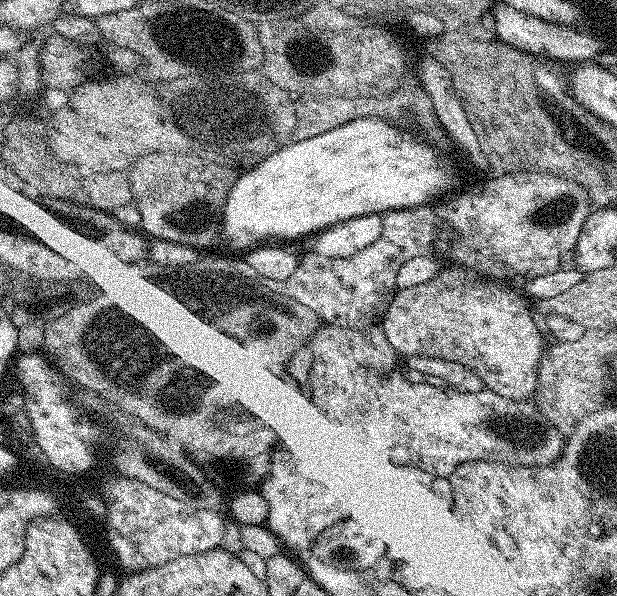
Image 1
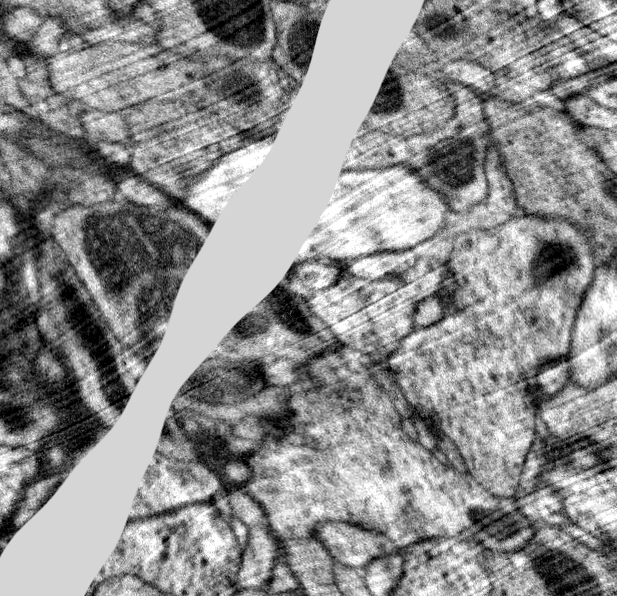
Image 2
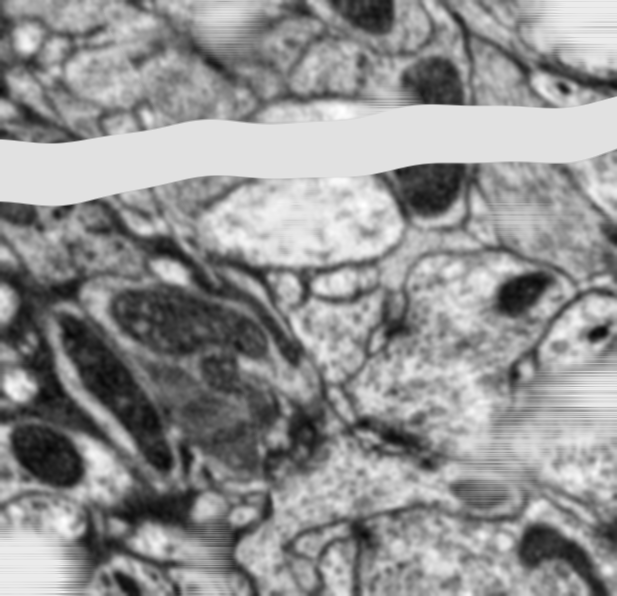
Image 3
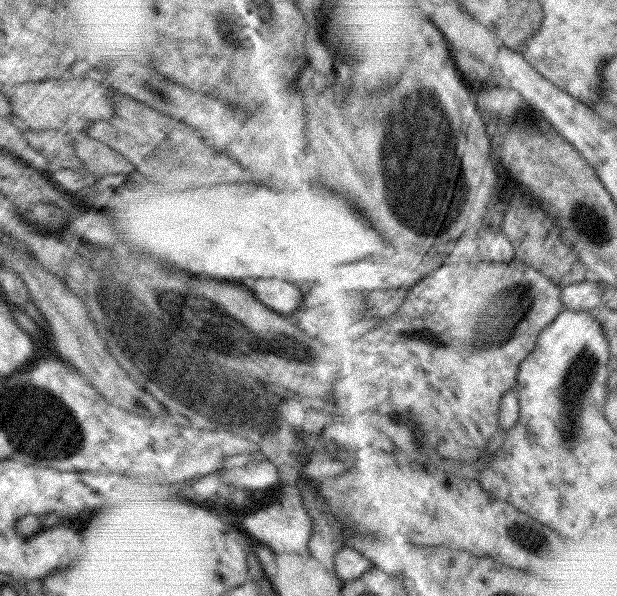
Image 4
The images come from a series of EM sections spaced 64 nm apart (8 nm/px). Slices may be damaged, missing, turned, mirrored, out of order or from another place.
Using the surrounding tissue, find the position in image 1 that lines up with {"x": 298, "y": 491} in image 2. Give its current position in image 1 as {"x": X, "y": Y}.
{"x": 308, "y": 510}

